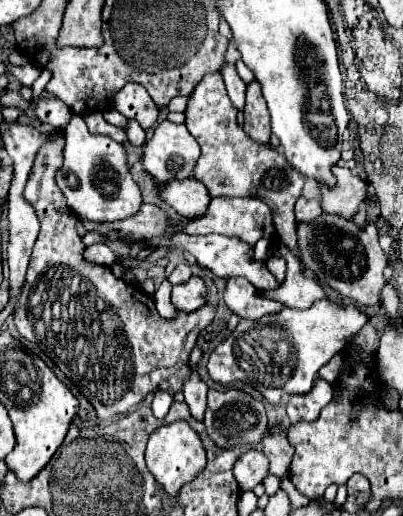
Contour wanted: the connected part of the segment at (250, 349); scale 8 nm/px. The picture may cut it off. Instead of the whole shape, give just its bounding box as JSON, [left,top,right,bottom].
[208,299,366,405]

